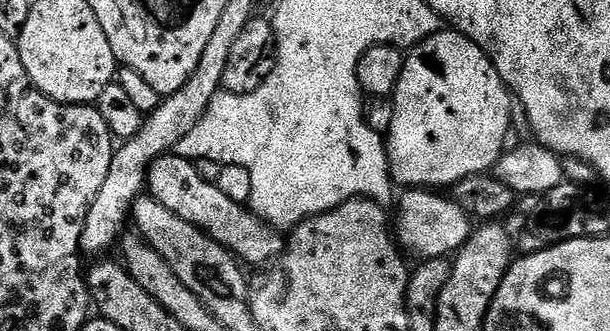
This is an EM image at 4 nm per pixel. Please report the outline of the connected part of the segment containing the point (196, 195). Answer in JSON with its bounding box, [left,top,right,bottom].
[146,152,284,267]

